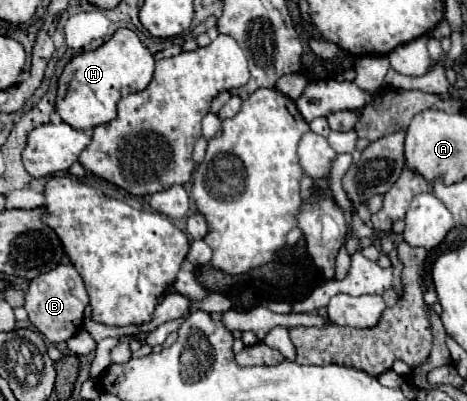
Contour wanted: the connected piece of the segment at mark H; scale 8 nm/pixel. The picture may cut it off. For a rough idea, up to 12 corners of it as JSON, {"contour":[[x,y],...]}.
{"contour":[[117,29],[59,77],[57,113],[75,129],[117,117],[155,59]]}

